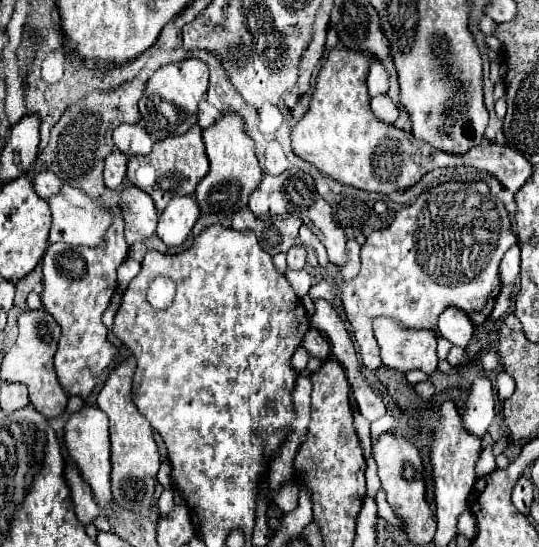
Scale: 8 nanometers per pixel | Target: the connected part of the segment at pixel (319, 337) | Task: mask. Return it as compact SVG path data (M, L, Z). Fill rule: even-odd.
M309 329L309 333L303 339L303 347L311 353L311 357L315 359L325 359L329 357L329 343L323 337L323 333L319 333L317 329Z

